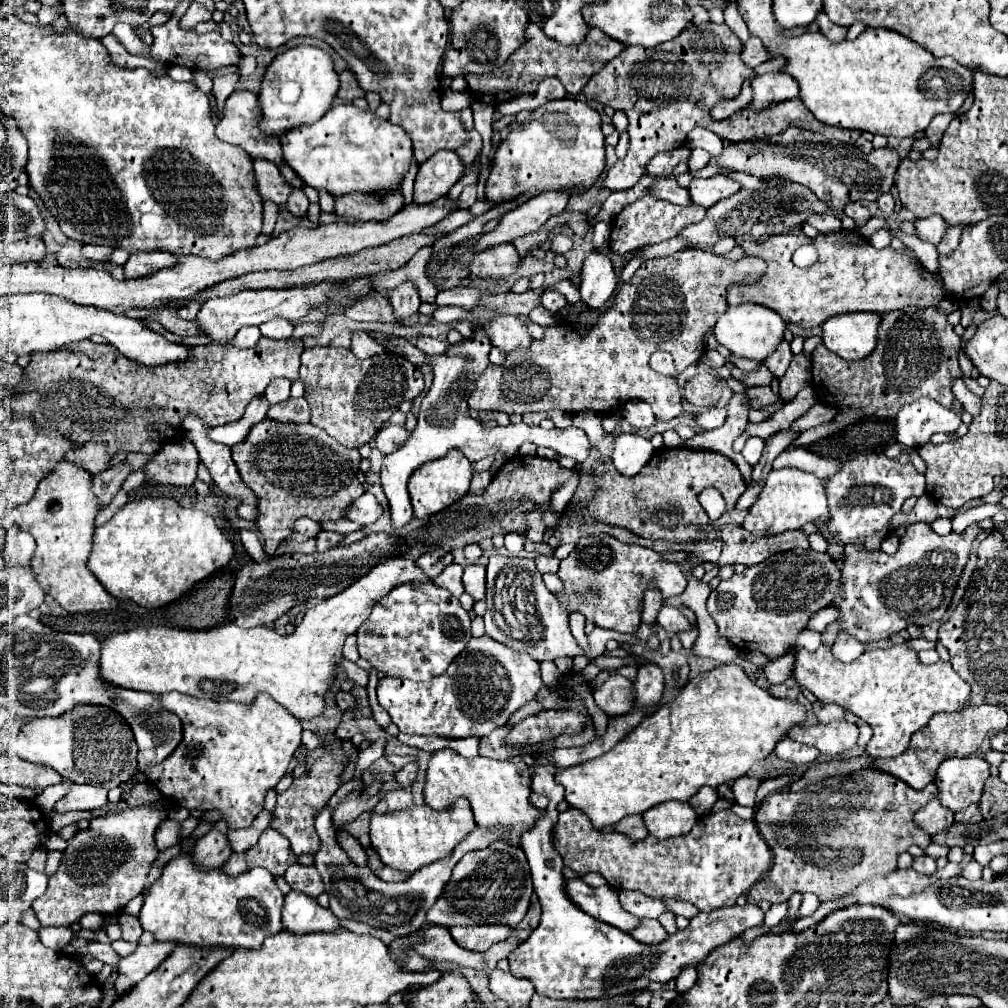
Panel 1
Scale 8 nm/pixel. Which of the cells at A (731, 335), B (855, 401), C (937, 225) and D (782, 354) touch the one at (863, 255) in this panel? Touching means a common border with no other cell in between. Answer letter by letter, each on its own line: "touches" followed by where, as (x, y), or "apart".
A: touches (763, 306)
B: touches (909, 306)
C: apart
D: apart

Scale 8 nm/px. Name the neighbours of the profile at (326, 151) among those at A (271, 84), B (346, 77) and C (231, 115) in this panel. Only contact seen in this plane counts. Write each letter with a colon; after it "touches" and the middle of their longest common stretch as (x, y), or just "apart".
A: touches (309, 124)
B: touches (343, 101)
C: touches (281, 149)

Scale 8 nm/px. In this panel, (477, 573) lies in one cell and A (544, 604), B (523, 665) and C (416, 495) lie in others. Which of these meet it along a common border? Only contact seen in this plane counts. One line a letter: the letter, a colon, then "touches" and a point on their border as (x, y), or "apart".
A: touches (485, 582)
B: apart
C: apart

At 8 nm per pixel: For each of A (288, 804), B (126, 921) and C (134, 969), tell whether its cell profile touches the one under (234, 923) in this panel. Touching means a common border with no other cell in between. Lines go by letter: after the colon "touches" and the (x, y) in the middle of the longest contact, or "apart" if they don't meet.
A: apart
B: touches (141, 924)
C: touches (167, 941)

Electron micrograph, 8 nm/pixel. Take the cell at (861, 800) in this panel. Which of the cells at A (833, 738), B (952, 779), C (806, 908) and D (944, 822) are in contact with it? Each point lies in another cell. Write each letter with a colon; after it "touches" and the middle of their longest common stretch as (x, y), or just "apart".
A: apart
B: touches (937, 788)
C: touches (813, 894)
D: touches (916, 824)

